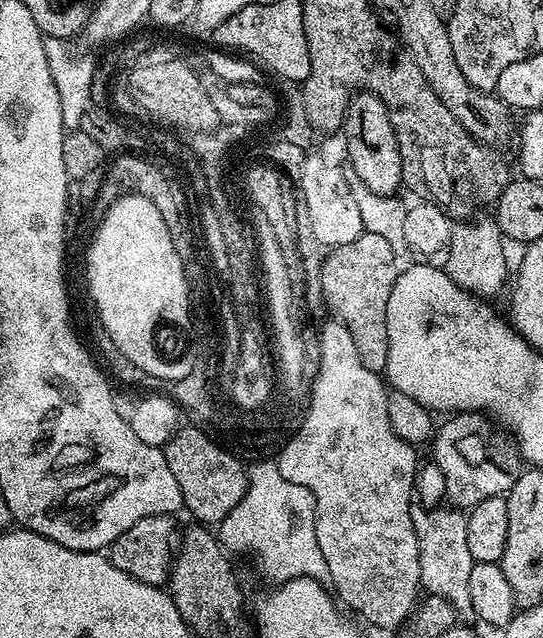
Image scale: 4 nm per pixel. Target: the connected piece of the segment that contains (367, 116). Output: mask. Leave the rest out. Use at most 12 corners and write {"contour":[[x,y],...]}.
{"contour":[[382,99],[349,100],[342,126],[351,176],[393,196],[404,176]]}

